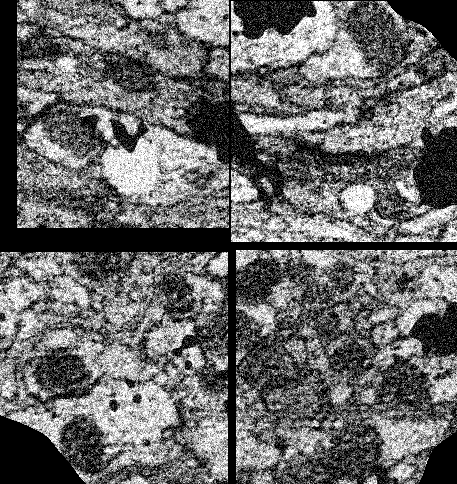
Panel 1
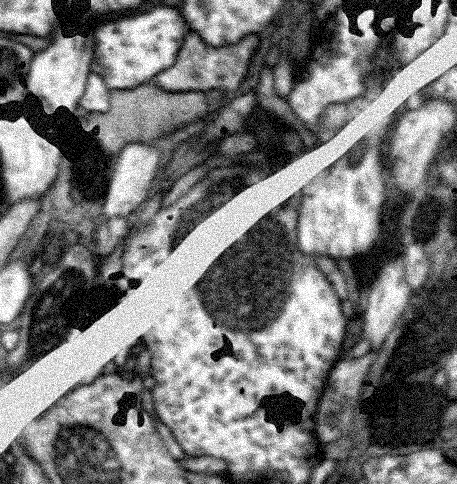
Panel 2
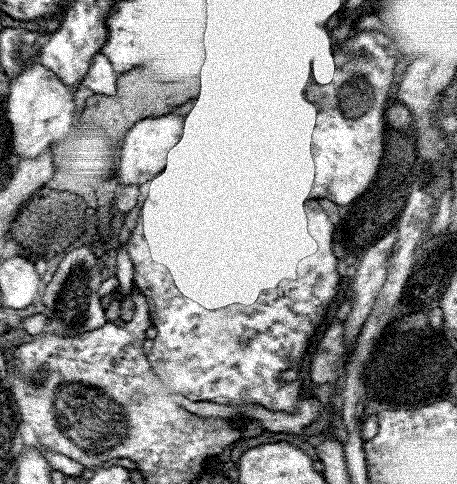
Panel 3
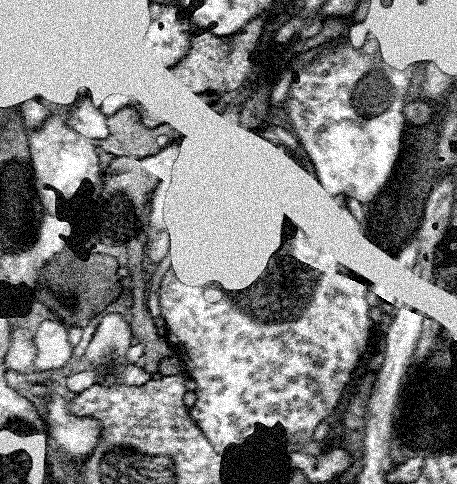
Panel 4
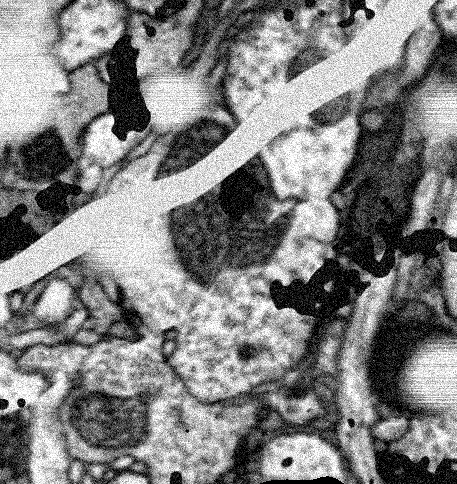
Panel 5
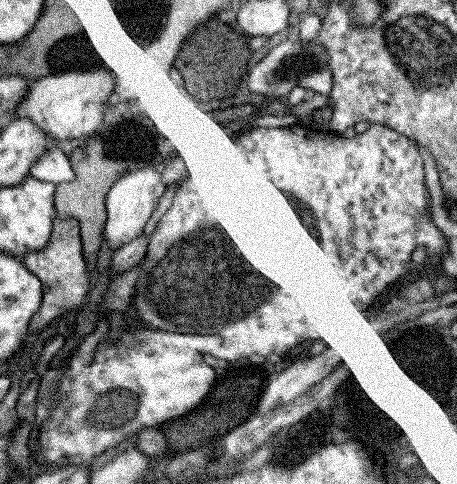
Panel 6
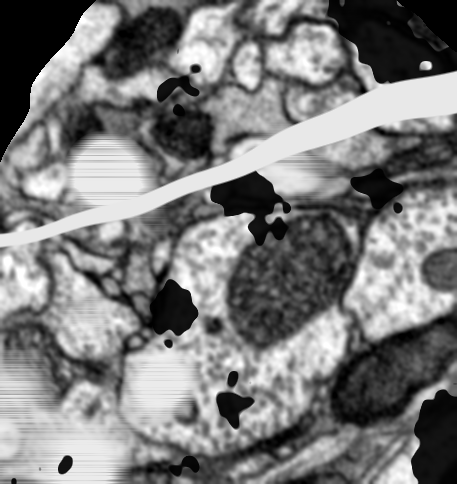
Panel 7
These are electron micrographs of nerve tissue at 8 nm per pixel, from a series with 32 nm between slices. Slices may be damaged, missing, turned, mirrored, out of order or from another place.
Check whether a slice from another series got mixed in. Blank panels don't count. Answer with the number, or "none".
1

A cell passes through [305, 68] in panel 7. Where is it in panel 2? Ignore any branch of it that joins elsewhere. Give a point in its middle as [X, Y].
[129, 50]

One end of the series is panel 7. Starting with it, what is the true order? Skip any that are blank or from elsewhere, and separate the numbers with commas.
7, 5, 4, 6, 3, 2

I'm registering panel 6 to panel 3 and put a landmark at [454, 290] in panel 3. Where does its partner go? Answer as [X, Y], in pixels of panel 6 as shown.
[320, 464]

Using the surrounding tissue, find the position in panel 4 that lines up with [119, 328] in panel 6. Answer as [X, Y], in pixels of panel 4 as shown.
[286, 107]

